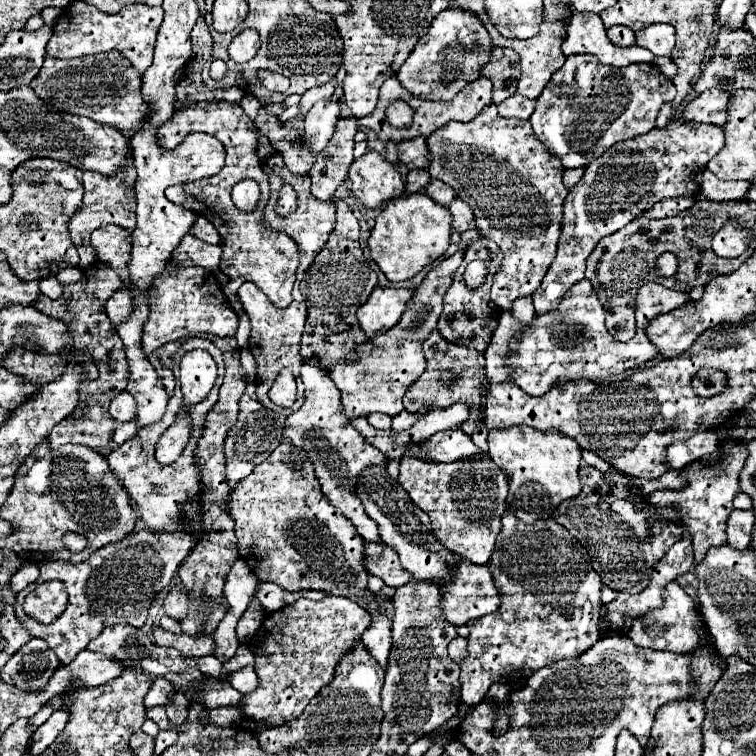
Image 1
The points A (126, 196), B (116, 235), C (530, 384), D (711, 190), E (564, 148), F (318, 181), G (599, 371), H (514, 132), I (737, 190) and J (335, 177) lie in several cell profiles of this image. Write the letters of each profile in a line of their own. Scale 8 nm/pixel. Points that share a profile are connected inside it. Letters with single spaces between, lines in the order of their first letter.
A
B
C G
D I
E
F J
H

